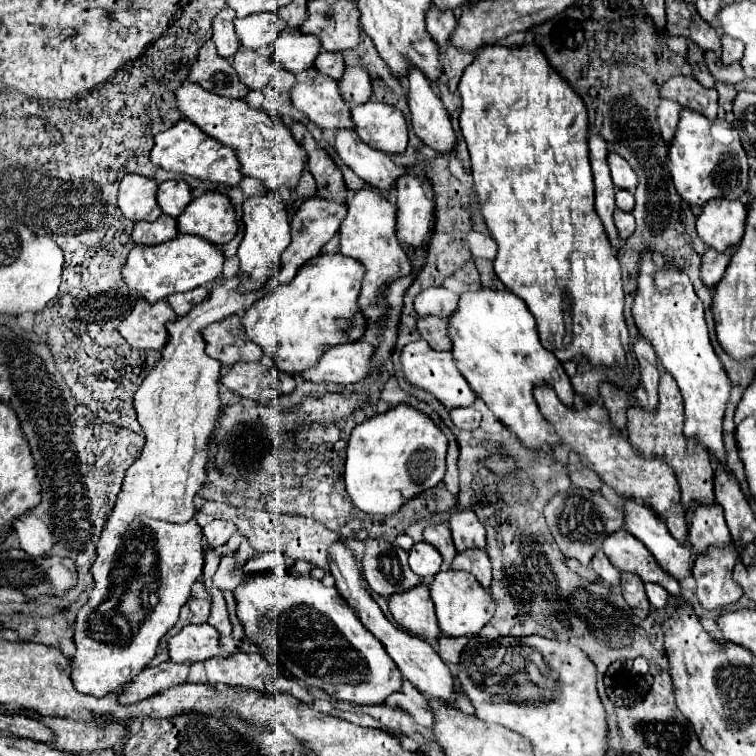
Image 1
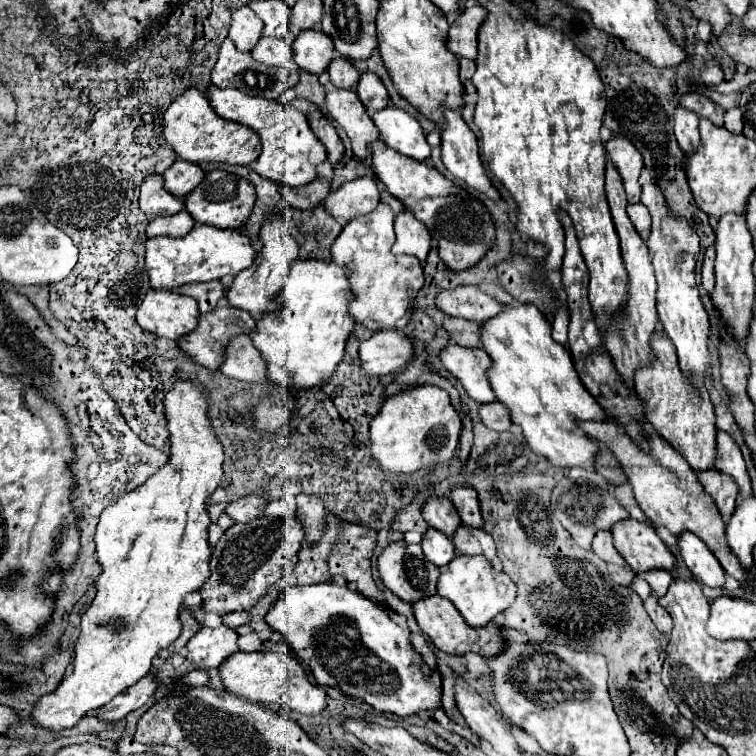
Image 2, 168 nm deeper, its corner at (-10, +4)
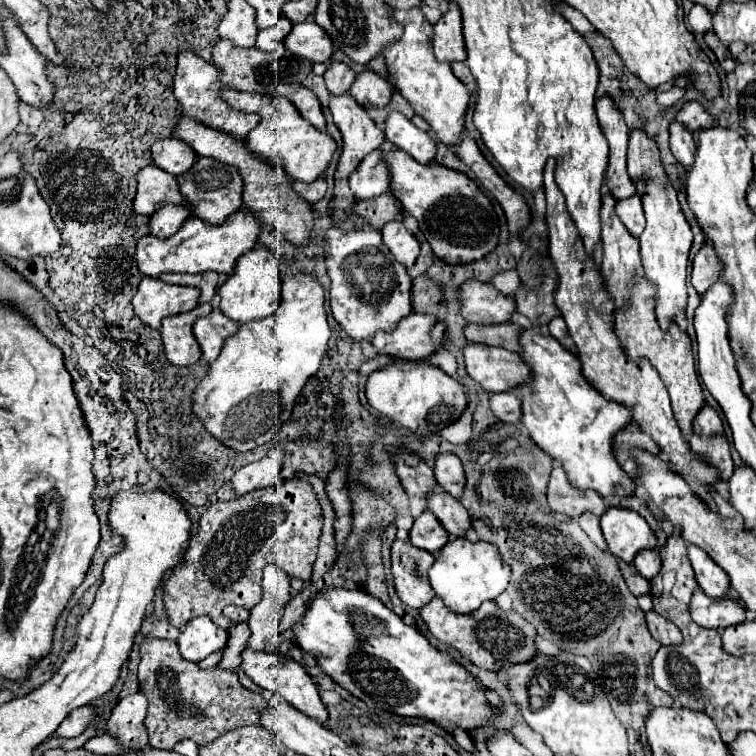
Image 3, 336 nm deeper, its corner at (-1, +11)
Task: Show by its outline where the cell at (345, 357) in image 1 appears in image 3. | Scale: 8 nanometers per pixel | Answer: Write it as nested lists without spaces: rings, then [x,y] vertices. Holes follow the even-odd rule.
[[[415,312],[405,316],[391,334],[377,332],[371,344],[379,350],[379,354],[403,360],[423,360],[431,356],[439,346],[431,338],[435,324],[437,324],[435,316]]]

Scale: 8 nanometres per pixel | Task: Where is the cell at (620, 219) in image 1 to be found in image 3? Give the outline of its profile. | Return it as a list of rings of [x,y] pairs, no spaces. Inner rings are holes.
[[[631,196],[631,198],[625,198],[625,200],[617,200],[615,212],[617,212],[619,220],[623,222],[623,226],[635,238],[641,236],[641,232],[645,228],[645,214],[643,214],[643,206],[641,206],[641,198],[639,196]]]

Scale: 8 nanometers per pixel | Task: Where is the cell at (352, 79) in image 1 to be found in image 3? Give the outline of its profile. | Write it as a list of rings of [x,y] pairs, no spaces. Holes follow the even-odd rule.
[[[363,70],[357,74],[353,86],[351,86],[351,96],[365,108],[385,108],[391,102],[395,88],[389,84],[385,76],[375,74],[373,70]]]

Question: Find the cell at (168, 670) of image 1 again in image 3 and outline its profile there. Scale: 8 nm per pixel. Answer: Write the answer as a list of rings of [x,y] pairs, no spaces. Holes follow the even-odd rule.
[[[81,706],[81,708],[69,712],[69,716],[59,724],[55,734],[59,738],[75,738],[75,736],[79,736],[95,720],[97,712],[99,712],[97,708],[89,708],[89,706]]]

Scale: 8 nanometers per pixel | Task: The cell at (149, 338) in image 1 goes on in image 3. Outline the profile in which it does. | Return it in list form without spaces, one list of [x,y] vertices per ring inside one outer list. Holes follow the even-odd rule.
[[[143,276],[133,296],[135,314],[149,324],[151,328],[159,328],[161,320],[179,312],[189,312],[199,304],[199,290],[187,286],[171,286],[161,282],[159,278]]]

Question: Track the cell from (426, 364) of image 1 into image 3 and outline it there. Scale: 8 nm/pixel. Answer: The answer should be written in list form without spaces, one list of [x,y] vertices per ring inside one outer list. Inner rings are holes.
[[[469,344],[463,348],[469,376],[487,392],[507,392],[531,380],[531,368],[519,360],[519,354],[487,344]]]

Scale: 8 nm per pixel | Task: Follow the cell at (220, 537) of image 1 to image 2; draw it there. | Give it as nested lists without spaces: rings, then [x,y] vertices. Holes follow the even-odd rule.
[[[248,495],[242,497],[234,503],[230,503],[226,507],[226,515],[234,521],[234,523],[250,523],[252,519],[258,519],[260,515],[264,515],[264,499],[256,497],[256,495]]]

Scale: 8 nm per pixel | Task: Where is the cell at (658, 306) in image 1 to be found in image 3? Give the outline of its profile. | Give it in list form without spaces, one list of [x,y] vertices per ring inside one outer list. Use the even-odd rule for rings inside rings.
[[[629,140],[629,154],[627,154],[627,168],[629,176],[637,186],[637,196],[643,202],[647,226],[643,234],[639,236],[641,244],[641,258],[645,276],[657,286],[657,320],[665,328],[671,326],[675,314],[679,310],[685,310],[687,306],[687,260],[689,260],[689,248],[693,242],[691,228],[681,212],[681,206],[677,202],[677,192],[667,180],[667,172],[661,166],[659,160],[659,148],[653,140]]]

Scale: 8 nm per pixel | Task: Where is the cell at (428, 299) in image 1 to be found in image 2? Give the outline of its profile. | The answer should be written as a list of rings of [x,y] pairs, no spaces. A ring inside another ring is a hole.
[[[456,287],[452,291],[440,291],[436,295],[436,307],[440,307],[442,313],[452,317],[462,317],[470,321],[484,321],[494,317],[502,305],[482,293],[478,287]]]

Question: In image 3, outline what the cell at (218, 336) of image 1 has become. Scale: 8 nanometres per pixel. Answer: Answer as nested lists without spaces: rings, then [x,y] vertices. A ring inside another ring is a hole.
[[[199,304],[197,308],[167,316],[161,324],[161,338],[165,358],[175,366],[189,366],[201,358],[201,348],[193,338],[193,324],[197,318],[207,316],[211,312],[211,304]]]

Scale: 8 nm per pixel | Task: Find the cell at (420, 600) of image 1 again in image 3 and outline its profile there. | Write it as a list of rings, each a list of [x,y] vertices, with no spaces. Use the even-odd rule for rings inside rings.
[[[435,596],[419,612],[435,638],[457,648],[467,660],[471,660],[479,668],[499,672],[505,664],[521,664],[523,660],[533,660],[537,656],[535,628],[515,610],[503,612],[501,608],[497,608],[495,602],[483,602],[483,606],[473,614],[457,614]]]

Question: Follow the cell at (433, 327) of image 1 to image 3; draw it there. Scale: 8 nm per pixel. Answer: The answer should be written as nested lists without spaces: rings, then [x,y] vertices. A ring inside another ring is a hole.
[[[509,322],[509,324],[499,324],[499,326],[483,326],[483,324],[469,324],[465,328],[465,338],[469,342],[481,342],[487,346],[499,346],[511,352],[521,352],[519,336],[523,328]]]

